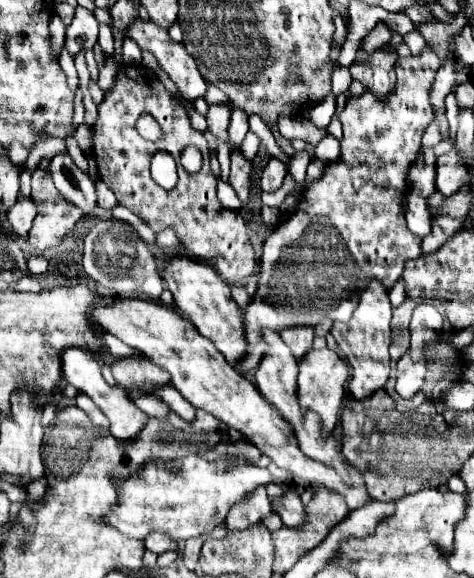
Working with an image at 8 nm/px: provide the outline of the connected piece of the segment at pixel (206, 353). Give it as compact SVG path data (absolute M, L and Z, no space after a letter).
M107 297L107 301L107 305L93 307L91 317L99 325L99 337L113 356L124 358L137 357L141 353L147 355L155 365L159 365L171 375L171 385L193 407L203 409L221 419L227 427L237 429L245 439L259 447L259 451L267 455L277 467L287 469L293 475L295 483L329 487L343 495L349 509L359 509L363 507L363 503L369 501L363 475L355 467L347 465L347 479L343 481L333 467L313 461L301 453L293 437L293 427L279 415L279 411L275 411L275 407L271 407L259 395L255 383L251 383L235 367L231 367L225 357L215 349L215 345L200 335L189 320L179 317L177 311L163 307L153 299Z

